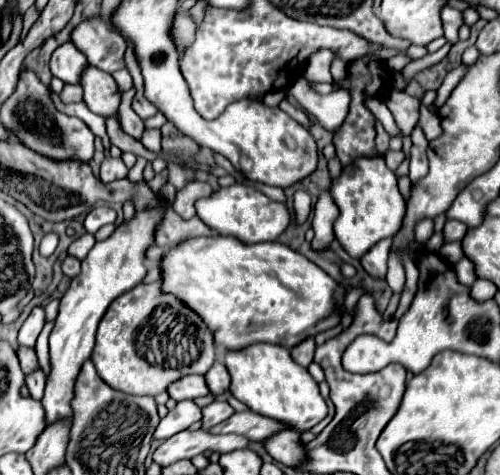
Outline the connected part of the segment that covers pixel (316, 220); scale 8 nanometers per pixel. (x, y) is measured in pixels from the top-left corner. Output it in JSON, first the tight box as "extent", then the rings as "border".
{"extent":[311,188,339,250],"border":[[[329,188],[321,190],[313,208],[313,230],[315,230],[315,238],[311,242],[311,246],[315,250],[323,250],[335,236],[333,236],[333,224],[339,218],[339,208],[333,202],[333,196],[329,192]]]}

